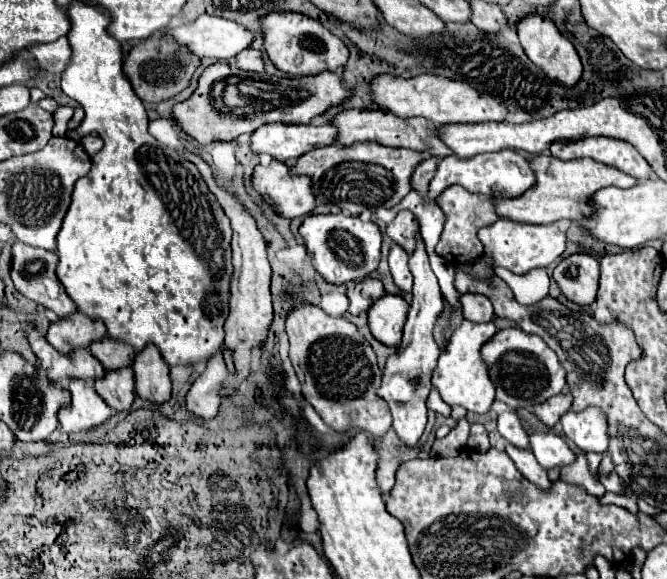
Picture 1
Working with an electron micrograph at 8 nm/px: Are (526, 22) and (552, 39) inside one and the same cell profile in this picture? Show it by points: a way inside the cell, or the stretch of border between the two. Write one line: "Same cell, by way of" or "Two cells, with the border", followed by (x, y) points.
Same cell, by way of (538, 36)

